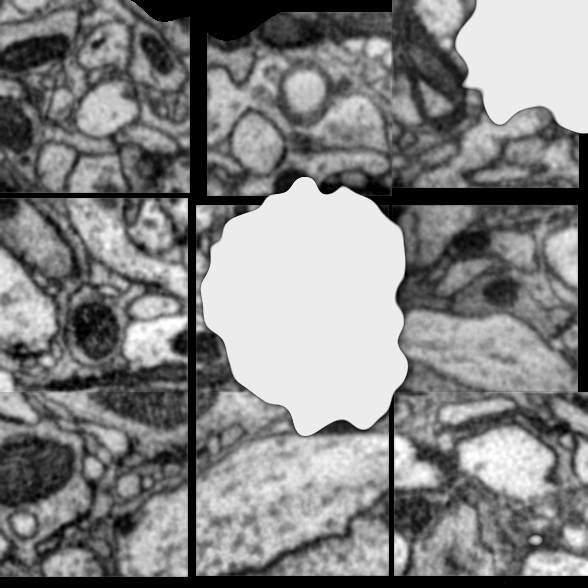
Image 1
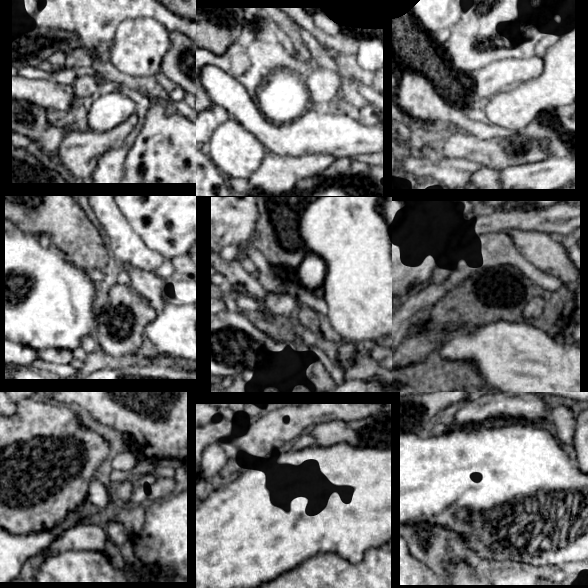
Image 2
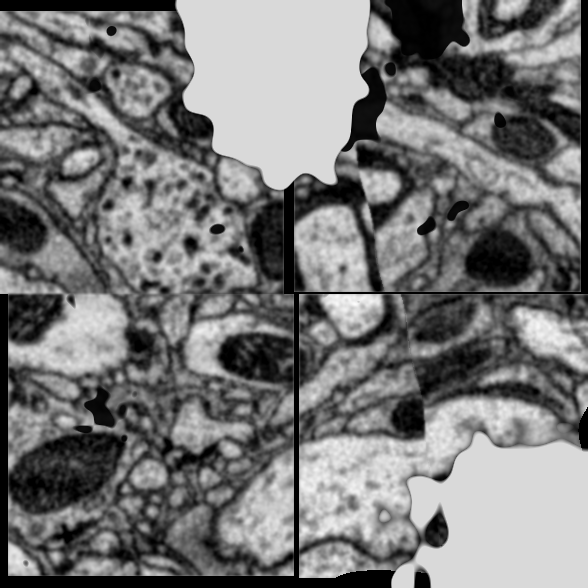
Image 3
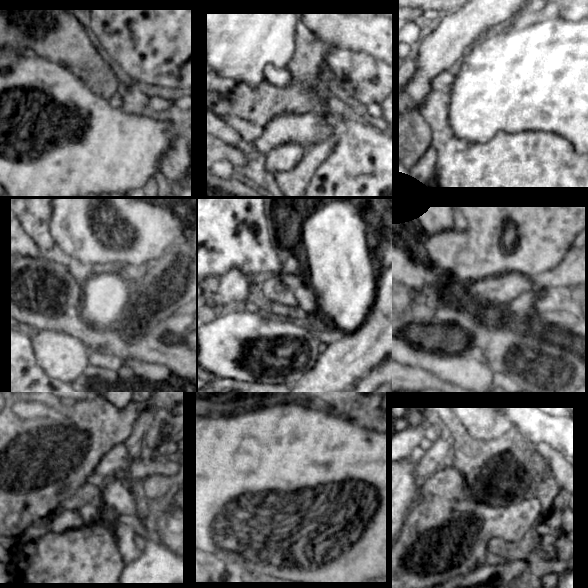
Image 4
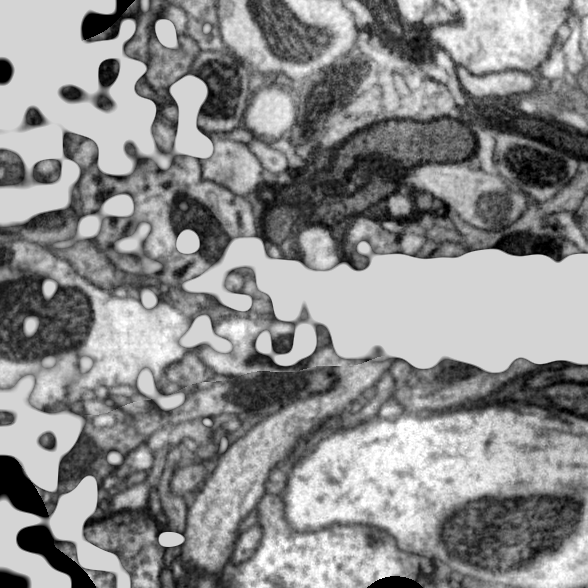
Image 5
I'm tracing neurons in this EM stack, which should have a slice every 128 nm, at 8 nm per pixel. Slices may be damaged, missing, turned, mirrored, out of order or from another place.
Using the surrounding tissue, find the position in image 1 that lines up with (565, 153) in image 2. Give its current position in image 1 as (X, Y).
(568, 153)

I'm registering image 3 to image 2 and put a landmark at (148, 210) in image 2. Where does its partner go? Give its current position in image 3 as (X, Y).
(137, 250)

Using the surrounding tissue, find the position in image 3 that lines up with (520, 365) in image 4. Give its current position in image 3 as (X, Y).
(512, 140)

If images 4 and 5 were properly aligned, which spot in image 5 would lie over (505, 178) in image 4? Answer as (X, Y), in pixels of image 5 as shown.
(319, 577)

